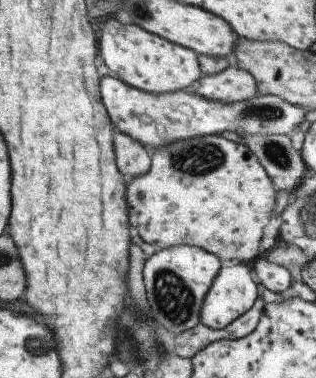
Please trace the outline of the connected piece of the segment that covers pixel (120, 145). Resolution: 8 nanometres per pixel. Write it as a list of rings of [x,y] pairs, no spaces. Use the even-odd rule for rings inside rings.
[[[121,132],[113,135],[112,143],[117,169],[124,177],[134,178],[147,171],[151,163],[150,149]]]

